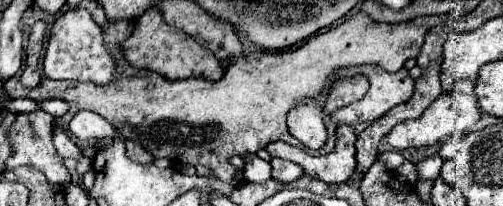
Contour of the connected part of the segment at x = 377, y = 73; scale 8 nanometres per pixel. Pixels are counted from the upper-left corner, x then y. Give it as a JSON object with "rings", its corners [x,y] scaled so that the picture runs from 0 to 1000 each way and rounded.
{"rings":[[[704,320],[704,330],[684,330],[680,340],[684,359],[720,359],[720,369],[728,369],[732,379],[732,398],[736,398],[736,437],[724,456],[724,476],[716,476],[712,495],[704,495],[704,505],[696,505],[696,515],[684,515],[684,524],[676,524],[676,534],[668,534],[664,553],[660,553],[660,583],[668,592],[668,602],[708,602],[708,592],[744,592],[744,583],[751,583],[755,563],[763,563],[771,534],[779,534],[783,515],[791,515],[791,505],[799,505],[799,495],[811,495],[815,476],[819,476],[819,447],[823,447],[823,388],[815,379],[815,359],[811,359],[811,340],[807,330],[799,330],[799,340],[791,340],[791,350],[767,350],[767,340],[759,340],[755,320]]]}

